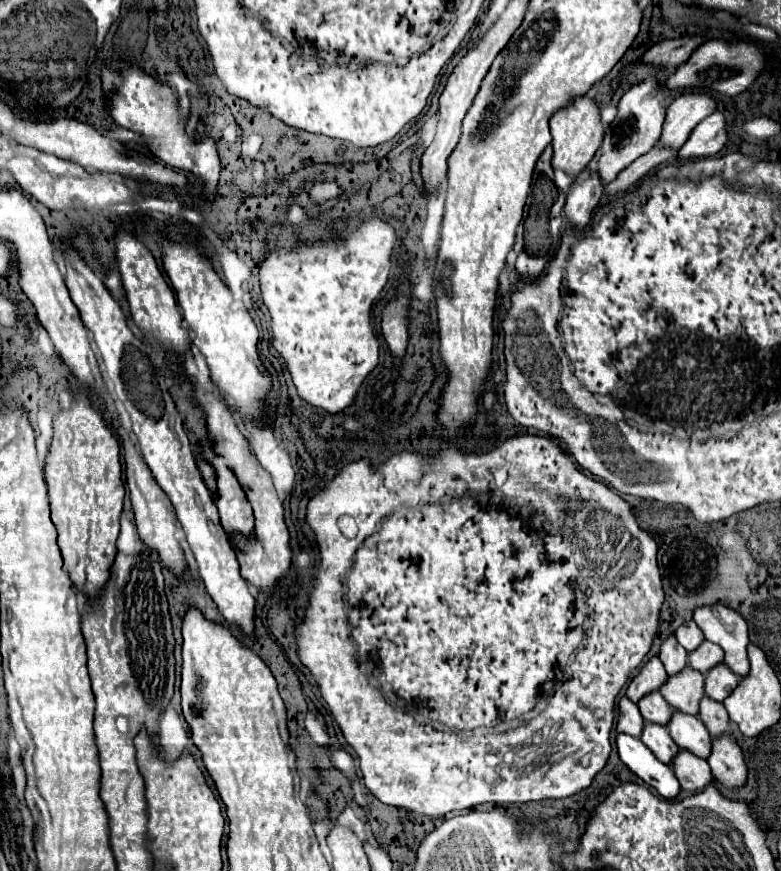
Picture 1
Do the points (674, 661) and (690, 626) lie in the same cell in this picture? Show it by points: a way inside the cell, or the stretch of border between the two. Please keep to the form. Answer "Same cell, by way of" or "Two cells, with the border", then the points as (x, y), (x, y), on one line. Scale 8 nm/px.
Two cells, with the border (674, 634), (677, 636), (677, 641), (680, 641), (681, 645), (685, 647), (685, 649), (688, 652)

